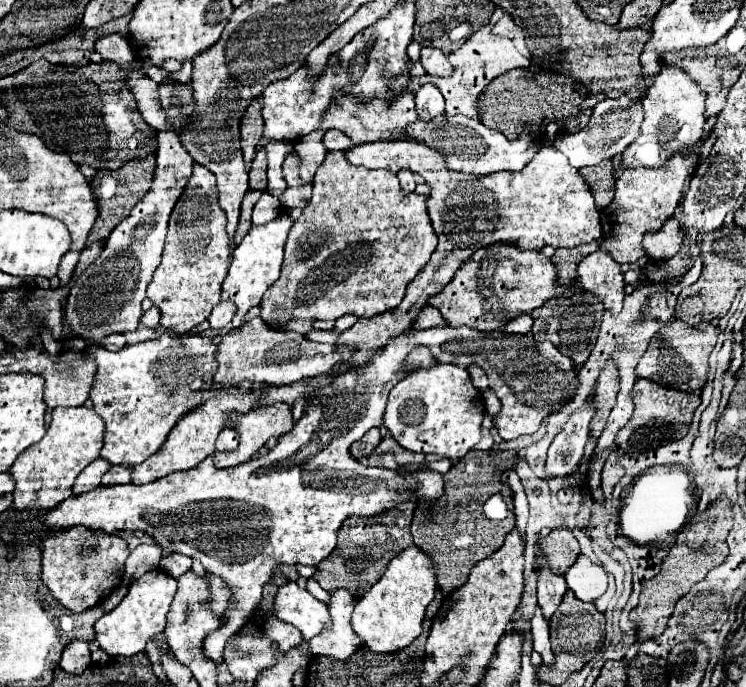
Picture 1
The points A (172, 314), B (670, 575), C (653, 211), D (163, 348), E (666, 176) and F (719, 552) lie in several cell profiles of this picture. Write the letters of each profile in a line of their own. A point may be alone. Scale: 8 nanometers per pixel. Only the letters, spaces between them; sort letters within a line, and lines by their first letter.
A
B F
C E
D

